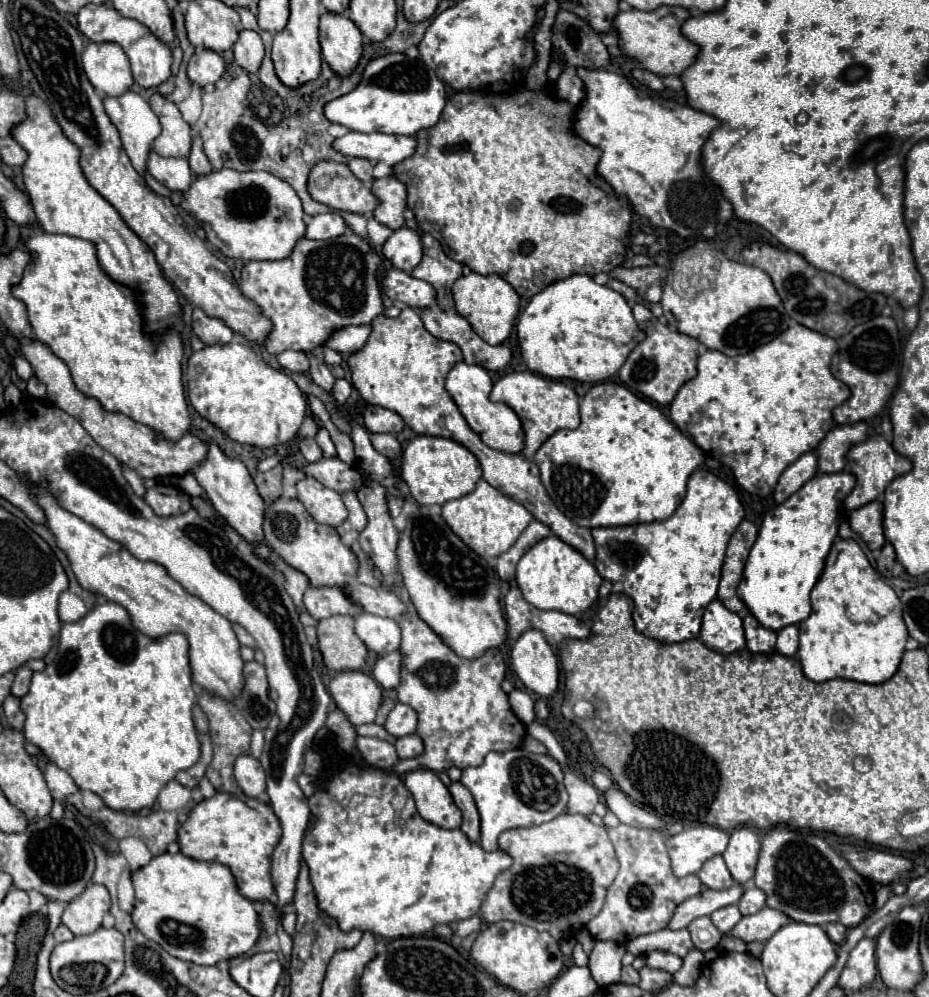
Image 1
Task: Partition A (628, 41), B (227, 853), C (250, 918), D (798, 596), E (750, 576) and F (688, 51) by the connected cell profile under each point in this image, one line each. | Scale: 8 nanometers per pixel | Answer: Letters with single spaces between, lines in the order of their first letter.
A F
B
C
D E

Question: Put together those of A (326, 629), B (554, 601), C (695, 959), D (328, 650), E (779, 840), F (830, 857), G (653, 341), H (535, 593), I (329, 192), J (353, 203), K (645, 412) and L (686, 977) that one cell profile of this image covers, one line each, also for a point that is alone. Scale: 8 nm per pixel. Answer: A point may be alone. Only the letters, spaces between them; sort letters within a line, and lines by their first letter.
A D
B H
C L
E F
G
I J
K

